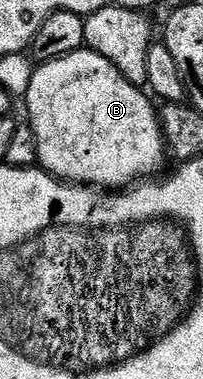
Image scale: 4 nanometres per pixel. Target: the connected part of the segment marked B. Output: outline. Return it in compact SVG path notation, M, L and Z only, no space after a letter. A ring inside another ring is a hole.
M79 49L70 55L61 55L59 59L39 62L37 66L30 72L24 98L26 115L30 118L30 135L34 138L34 151L38 154L37 166L41 170L63 183L99 189L122 189L155 174L155 116L146 115L145 97L132 84L117 79L110 72L113 71L111 64L94 51Z

